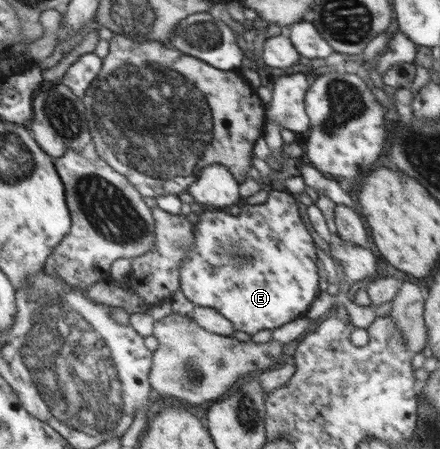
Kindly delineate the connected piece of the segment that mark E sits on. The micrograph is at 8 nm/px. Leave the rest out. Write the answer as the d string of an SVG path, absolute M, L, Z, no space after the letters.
M274 185L261 204L240 203L234 210L203 211L196 223L196 241L180 268L181 290L196 306L212 308L233 325L234 330L253 335L259 330L283 326L309 308L319 292L319 274L315 264L313 240L307 234L293 198Z

